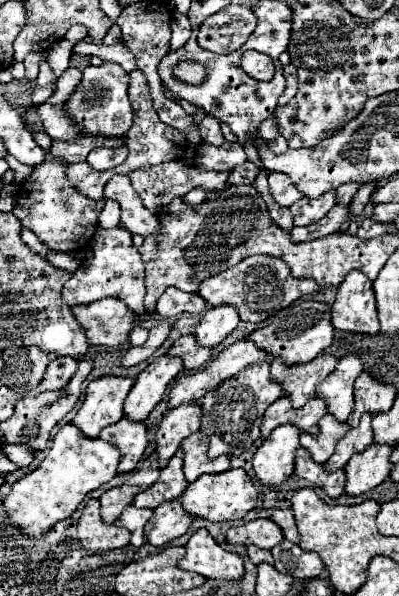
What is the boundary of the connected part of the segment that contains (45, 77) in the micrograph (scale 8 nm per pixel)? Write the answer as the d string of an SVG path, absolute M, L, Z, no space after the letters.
M41 61L41 73L39 73L39 77L36 79L38 85L43 87L43 85L51 85L51 83L55 83L55 81L57 81L57 77L55 77L53 71L49 69L49 65L47 65L45 61Z

